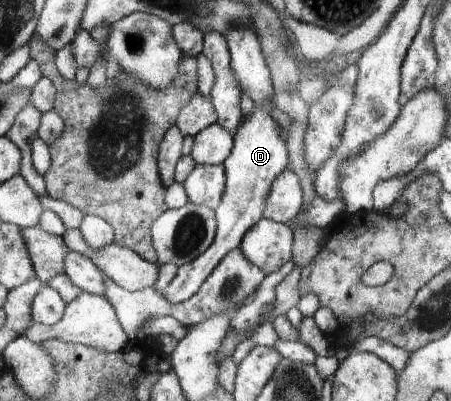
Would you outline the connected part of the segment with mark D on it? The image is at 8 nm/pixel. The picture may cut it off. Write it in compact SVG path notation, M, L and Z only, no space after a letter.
M253 105L251 112L236 127L232 135L231 151L222 163L226 175L226 193L214 209L216 230L211 247L195 261L182 265L173 283L160 291L171 306L181 305L197 295L219 262L230 251L238 248L243 235L262 218L271 182L281 171L287 169L288 153L285 143L279 137L279 126L270 115L272 108L272 105Z

